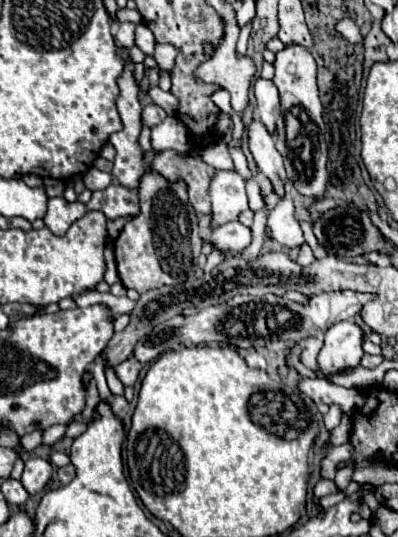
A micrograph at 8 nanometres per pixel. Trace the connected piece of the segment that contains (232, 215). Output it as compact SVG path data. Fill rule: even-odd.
M215 171L209 195L213 201L213 227L233 221L241 211L249 209L245 179L237 171Z

